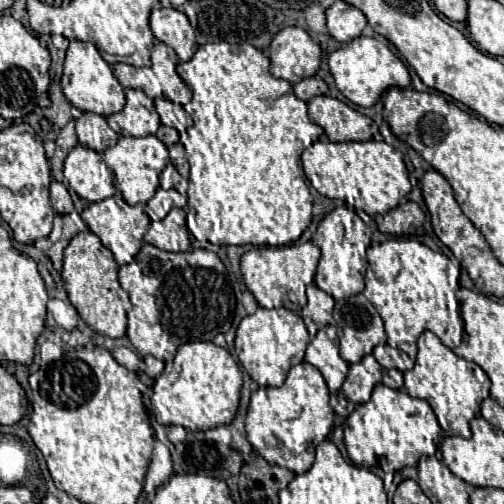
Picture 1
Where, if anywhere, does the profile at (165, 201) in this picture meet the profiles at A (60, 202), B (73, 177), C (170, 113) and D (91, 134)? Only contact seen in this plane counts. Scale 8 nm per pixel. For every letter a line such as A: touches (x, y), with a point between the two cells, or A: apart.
A: apart
B: apart
C: apart
D: apart

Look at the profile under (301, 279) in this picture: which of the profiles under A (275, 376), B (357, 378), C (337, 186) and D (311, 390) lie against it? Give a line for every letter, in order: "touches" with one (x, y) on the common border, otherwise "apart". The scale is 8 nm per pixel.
A: touches (279, 307)
B: apart
C: apart
D: apart

